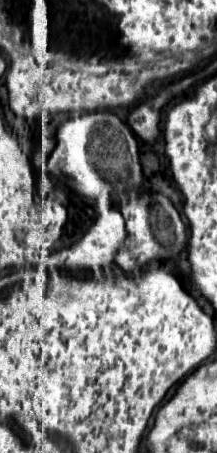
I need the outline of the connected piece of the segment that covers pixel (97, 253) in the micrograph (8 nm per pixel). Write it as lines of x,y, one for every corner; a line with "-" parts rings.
111,208
99,216
99,220
77,244
55,252
55,262
63,270
65,266
111,266
125,238
125,220
121,218
119,210

